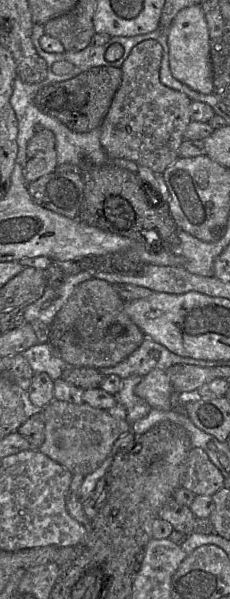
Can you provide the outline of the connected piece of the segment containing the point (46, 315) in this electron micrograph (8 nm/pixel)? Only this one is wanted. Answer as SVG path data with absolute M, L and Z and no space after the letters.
M89 271L66 275L60 286L47 286L44 294L32 304L24 307L25 322L40 320L51 325L58 311L66 304L76 288L84 281L95 278Z

